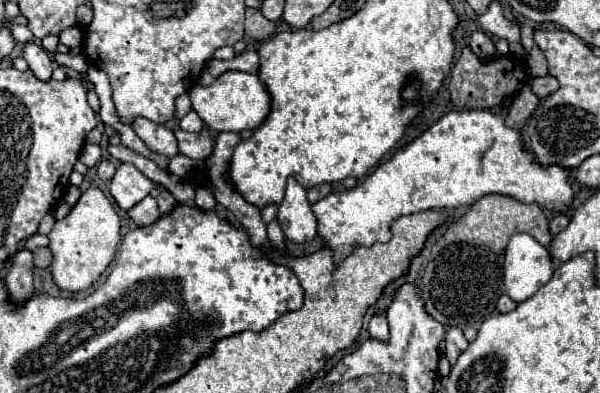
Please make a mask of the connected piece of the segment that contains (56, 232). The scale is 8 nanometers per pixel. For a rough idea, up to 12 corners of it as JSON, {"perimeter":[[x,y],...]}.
{"perimeter":[[98,187],[48,237],[56,285],[84,291],[122,239]]}

